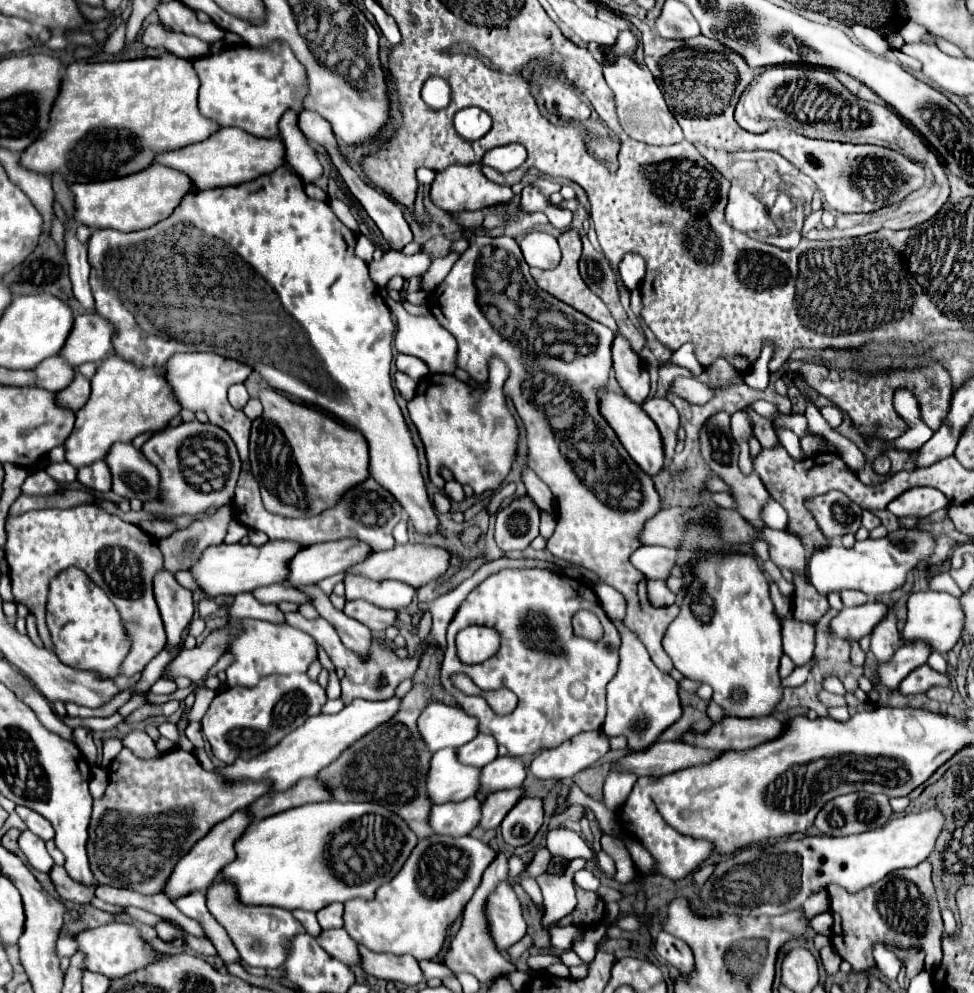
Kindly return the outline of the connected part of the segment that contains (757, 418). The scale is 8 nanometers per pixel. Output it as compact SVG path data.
M748 408L748 414L752 418L752 424L754 424L754 434L758 438L758 442L762 444L762 448L776 448L780 442L774 434L774 428L772 428L772 420L766 420L762 418L760 414L756 414L752 408Z

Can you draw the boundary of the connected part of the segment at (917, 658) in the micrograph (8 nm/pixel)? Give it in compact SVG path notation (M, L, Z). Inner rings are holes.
M914 642L914 644L902 644L900 650L894 654L894 658L886 664L878 666L878 680L882 686L886 686L888 690L896 690L898 684L918 666L926 664L928 656L934 650L922 642Z

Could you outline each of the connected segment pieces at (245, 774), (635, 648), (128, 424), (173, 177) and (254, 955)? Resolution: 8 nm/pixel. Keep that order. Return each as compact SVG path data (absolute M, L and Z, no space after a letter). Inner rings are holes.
M392 696L384 702L366 702L366 700L354 700L352 704L344 706L338 714L326 716L318 714L312 716L310 720L304 722L304 726L296 728L286 736L278 746L266 750L264 754L256 756L254 760L236 760L232 766L224 766L216 772L220 772L228 780L272 780L272 790L282 792L290 786L294 786L300 778L312 778L316 776L326 764L332 764L350 744L366 736L366 732L378 728L378 724L384 724L398 712L400 708L400 698Z
M612 620L612 622L622 638L620 668L618 674L606 687L607 714L602 724L602 732L606 732L606 736L610 738L624 736L628 740L628 750L638 752L638 748L646 748L646 744L654 744L654 740L658 740L660 734L682 716L678 682L670 674L664 674L654 666L644 644L638 640L638 636L634 636L634 632L630 632L624 626L624 622L620 620Z
M110 354L106 360L100 362L96 368L96 374L92 378L92 396L86 402L86 406L76 414L76 426L70 438L66 440L66 462L70 462L74 468L88 466L96 460L102 460L110 446L114 442L132 442L142 432L154 432L162 430L170 418L174 418L180 412L178 400L172 396L172 388L166 380L166 368L140 368L132 362L120 358L118 354Z
M152 164L150 168L124 178L72 184L70 190L74 192L76 222L86 224L88 228L114 228L120 232L134 232L150 228L160 220L168 218L174 208L182 202L182 198L194 192L194 186L184 172L162 164Z
M218 880L218 882L210 884L210 888L206 892L206 900L208 900L210 914L226 930L226 934L230 936L232 944L236 946L240 958L244 962L248 962L250 966L258 966L258 968L266 968L266 970L280 968L286 962L286 952L290 950L292 938L296 934L306 934L304 926L298 920L294 920L294 916L284 908L242 904L238 900L238 890L234 888L232 880ZM254 946L262 946L264 952L256 952Z

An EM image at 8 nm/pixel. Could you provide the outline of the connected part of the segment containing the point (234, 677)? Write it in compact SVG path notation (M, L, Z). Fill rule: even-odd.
M230 620L230 626L242 626L242 634L238 634L230 646L230 652L236 656L236 662L226 670L228 686L256 686L258 680L268 674L306 672L318 656L314 638L288 624L270 624L260 620Z

